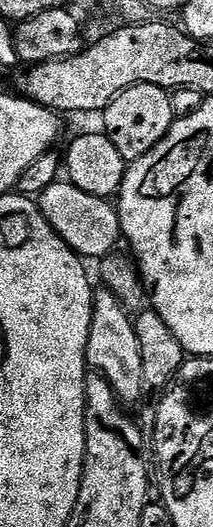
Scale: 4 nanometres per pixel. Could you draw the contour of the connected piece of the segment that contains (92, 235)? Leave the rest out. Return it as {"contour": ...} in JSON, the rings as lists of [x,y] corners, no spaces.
{"contour":[[[66,179],[53,182],[37,198],[40,211],[45,215],[49,227],[74,253],[84,259],[102,259],[109,253],[116,252],[120,244],[119,211],[108,198],[89,195],[81,187],[72,185]]]}

